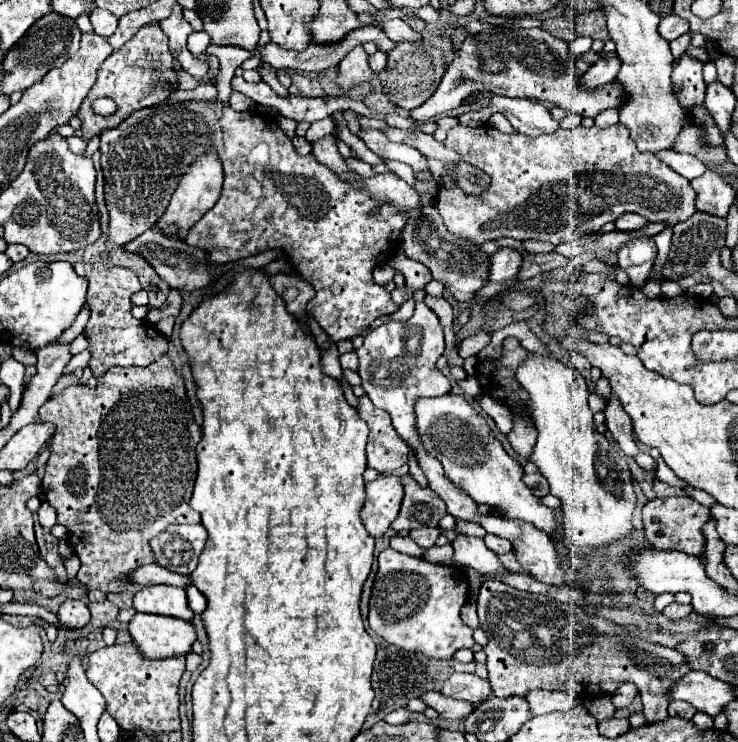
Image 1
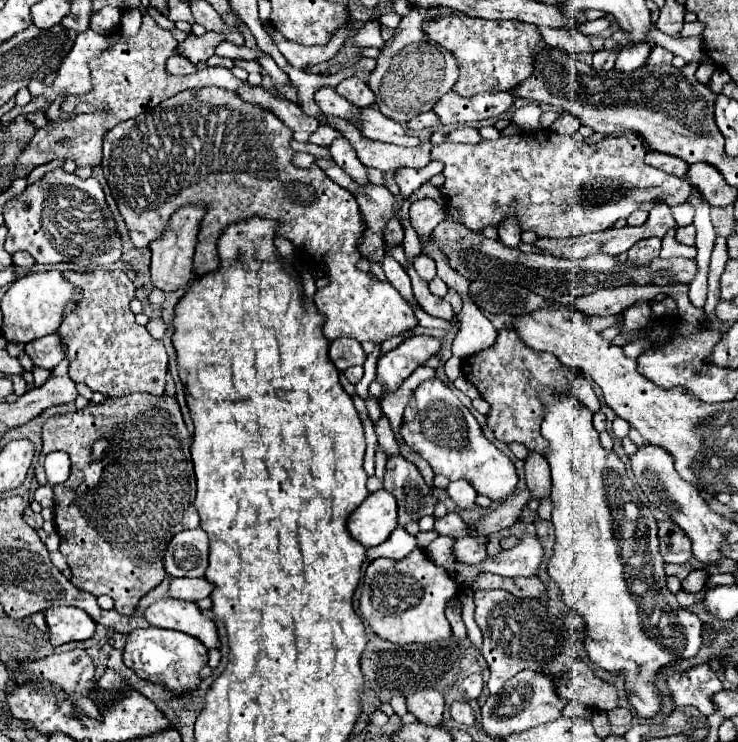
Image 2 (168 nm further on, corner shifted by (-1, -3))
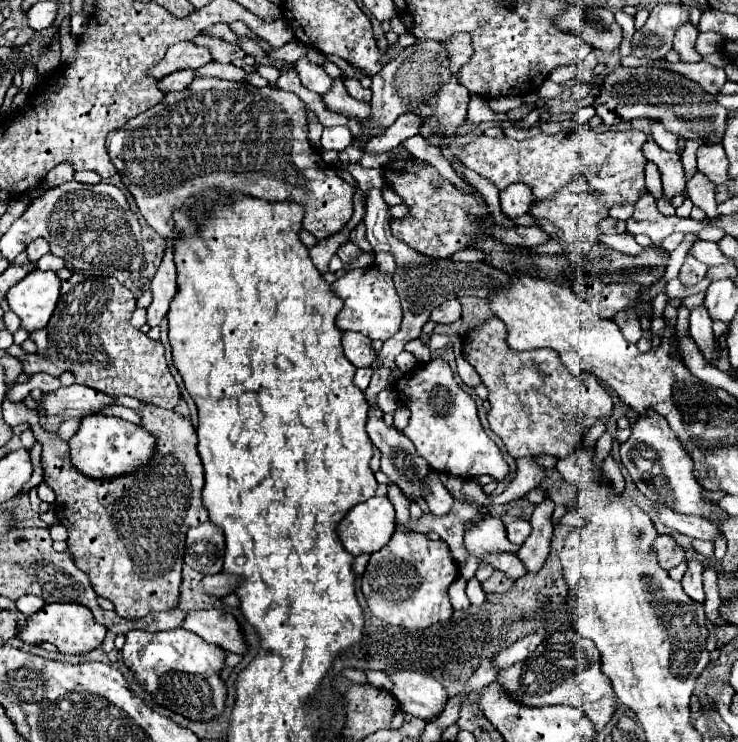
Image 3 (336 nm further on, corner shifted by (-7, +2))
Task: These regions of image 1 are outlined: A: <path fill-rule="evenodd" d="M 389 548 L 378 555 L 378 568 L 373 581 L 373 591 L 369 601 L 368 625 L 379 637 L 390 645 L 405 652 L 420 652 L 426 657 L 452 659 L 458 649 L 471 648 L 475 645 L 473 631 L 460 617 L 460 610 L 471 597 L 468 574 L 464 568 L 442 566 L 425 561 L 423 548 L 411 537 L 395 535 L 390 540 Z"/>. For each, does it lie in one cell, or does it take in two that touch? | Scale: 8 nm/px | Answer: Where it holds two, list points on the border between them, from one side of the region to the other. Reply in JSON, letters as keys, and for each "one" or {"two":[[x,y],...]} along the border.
{"A":{"two":[[389,546],[399,552],[421,557]]}}

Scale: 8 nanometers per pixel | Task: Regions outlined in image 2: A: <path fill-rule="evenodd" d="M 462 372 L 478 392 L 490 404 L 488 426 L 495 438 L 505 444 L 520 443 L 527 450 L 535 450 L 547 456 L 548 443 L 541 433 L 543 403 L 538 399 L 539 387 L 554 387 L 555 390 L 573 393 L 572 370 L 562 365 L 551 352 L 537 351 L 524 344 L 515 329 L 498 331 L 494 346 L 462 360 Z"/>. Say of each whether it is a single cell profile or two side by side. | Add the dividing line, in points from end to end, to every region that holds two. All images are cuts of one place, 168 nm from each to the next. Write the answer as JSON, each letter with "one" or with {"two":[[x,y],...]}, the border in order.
{"A":"one"}

